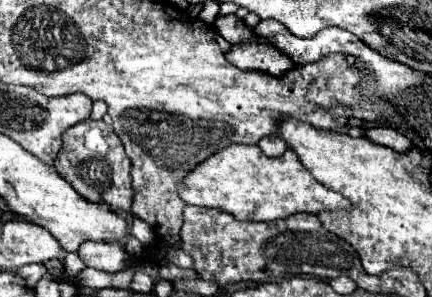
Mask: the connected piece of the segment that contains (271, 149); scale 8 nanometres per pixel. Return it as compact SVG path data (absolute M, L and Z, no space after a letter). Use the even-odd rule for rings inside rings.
M266 136L258 142L260 150L266 154L266 156L282 156L282 152L288 148L286 142L280 138L280 136Z

